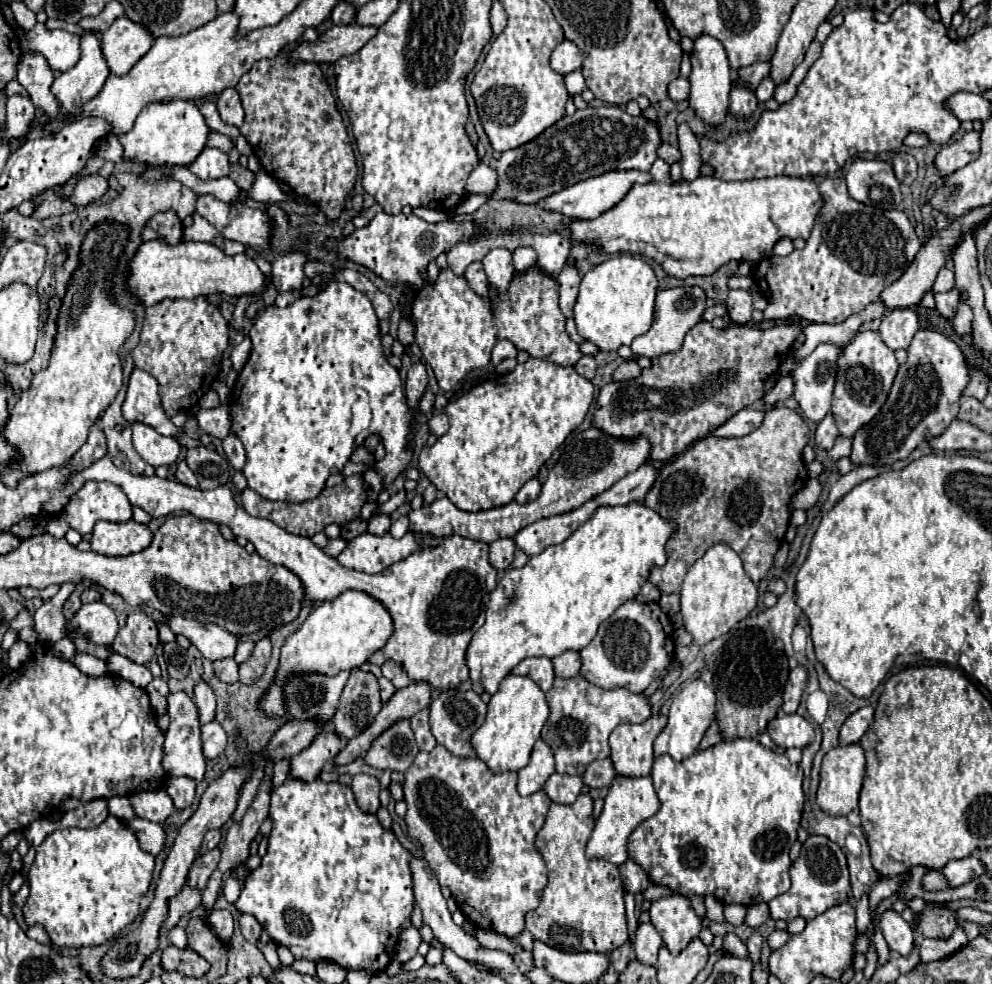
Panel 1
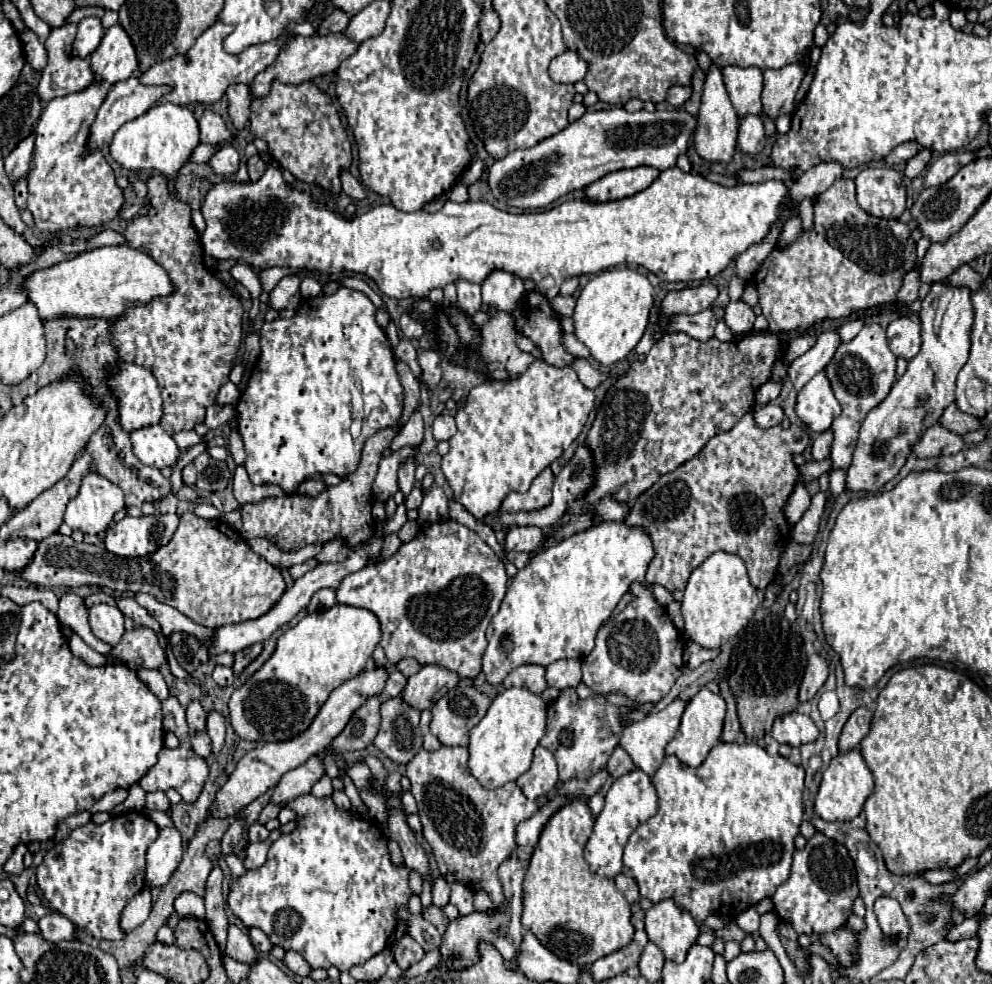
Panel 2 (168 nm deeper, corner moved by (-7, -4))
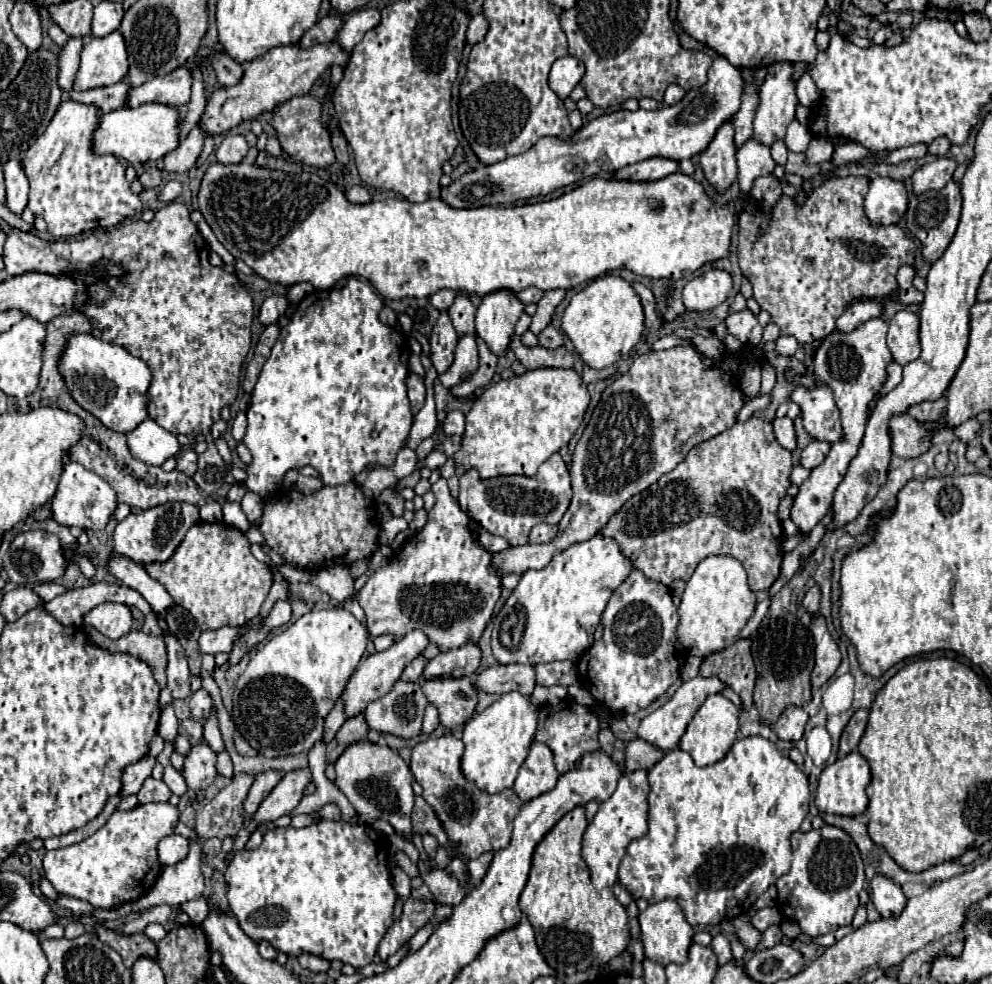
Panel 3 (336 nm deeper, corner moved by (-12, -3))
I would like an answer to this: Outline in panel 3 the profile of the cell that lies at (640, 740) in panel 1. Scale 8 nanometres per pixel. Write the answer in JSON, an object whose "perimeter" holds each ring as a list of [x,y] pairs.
{"perimeter":[[[694,677],[690,681],[684,681],[682,687],[674,693],[674,697],[660,709],[656,709],[654,713],[646,715],[642,721],[640,721],[640,727],[636,731],[636,735],[644,741],[648,741],[650,745],[656,745],[656,749],[660,751],[672,751],[678,747],[678,741],[680,737],[684,735],[686,731],[686,725],[690,723],[692,715],[696,713],[696,709],[704,703],[704,699],[710,695],[710,693],[720,693],[724,689],[724,683],[718,679],[718,677]]]}

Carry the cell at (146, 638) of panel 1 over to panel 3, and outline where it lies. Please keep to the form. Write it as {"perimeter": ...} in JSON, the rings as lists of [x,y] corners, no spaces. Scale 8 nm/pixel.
{"perimeter":[[[84,627],[84,631],[88,633],[88,639],[102,649],[108,649],[110,653],[128,653],[144,661],[152,669],[158,685],[166,687],[166,645],[162,635],[152,637],[142,631],[130,631],[128,635],[114,641],[92,627]]]}

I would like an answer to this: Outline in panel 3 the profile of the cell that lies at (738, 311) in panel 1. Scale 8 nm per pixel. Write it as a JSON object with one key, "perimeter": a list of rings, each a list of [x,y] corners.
{"perimeter":[[[750,309],[730,313],[726,317],[726,325],[728,325],[728,333],[732,333],[742,343],[758,345],[762,341],[762,325],[758,323],[756,315]]]}

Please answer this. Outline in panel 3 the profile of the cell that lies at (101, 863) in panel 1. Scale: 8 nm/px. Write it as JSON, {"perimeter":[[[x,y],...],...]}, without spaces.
{"perimeter":[[[146,803],[130,811],[114,811],[88,839],[64,849],[48,851],[44,855],[44,877],[52,883],[58,895],[88,901],[98,909],[116,909],[138,901],[148,889],[152,889],[162,871],[156,845],[160,839],[172,835],[176,821],[178,807],[170,803]]]}

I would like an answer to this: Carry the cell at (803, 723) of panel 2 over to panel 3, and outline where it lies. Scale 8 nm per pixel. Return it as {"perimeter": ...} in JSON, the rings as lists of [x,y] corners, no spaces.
{"perimeter":[[[788,707],[776,721],[774,731],[782,741],[796,743],[804,735],[806,723],[808,723],[808,713],[802,707]]]}

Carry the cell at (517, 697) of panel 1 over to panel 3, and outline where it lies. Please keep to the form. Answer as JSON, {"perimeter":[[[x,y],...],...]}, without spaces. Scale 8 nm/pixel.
{"perimeter":[[[516,691],[502,695],[488,709],[474,715],[462,731],[464,775],[486,793],[502,793],[504,789],[512,787],[520,765],[528,757],[528,749],[534,741],[536,729],[538,729],[538,707],[530,701],[530,697]]]}

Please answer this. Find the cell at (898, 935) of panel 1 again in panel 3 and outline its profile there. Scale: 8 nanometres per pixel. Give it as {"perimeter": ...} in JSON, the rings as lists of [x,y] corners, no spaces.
{"perimeter":[[[876,875],[872,879],[872,903],[876,905],[882,917],[898,917],[906,905],[906,897],[892,879],[884,875]]]}

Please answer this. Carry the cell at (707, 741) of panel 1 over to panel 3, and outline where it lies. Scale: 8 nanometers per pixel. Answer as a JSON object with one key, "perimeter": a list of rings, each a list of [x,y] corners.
{"perimeter":[[[738,639],[732,647],[704,657],[700,667],[702,677],[718,677],[742,701],[742,709],[752,705],[752,689],[756,681],[754,659],[750,655],[750,641]]]}

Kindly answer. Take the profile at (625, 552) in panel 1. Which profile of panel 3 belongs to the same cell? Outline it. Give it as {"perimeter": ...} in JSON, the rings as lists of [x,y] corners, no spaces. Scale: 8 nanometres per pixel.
{"perimeter":[[[596,533],[592,539],[570,545],[568,549],[556,553],[544,569],[530,569],[522,575],[518,587],[506,599],[500,613],[494,617],[492,629],[492,653],[500,665],[510,663],[528,663],[540,665],[550,661],[578,661],[594,643],[594,631],[600,623],[600,617],[606,609],[610,595],[628,579],[634,569],[634,561],[626,557],[612,537]]]}

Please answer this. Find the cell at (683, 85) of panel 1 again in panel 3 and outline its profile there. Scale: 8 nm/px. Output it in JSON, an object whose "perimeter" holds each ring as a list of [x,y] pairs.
{"perimeter":[[[670,85],[668,89],[666,89],[666,93],[664,93],[664,101],[666,101],[666,105],[674,105],[674,103],[678,103],[682,97],[684,97],[684,89],[680,87],[680,85]]]}

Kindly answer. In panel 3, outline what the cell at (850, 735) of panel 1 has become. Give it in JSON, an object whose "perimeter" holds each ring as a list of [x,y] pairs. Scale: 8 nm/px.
{"perimeter":[[[858,709],[852,719],[848,721],[848,725],[844,727],[842,731],[842,737],[840,737],[840,751],[838,755],[844,757],[848,755],[850,751],[854,751],[866,731],[866,725],[868,725],[868,711],[866,709]]]}

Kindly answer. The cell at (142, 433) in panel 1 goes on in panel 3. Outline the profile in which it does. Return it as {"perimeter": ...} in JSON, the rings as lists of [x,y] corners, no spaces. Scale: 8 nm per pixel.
{"perimeter":[[[146,419],[128,435],[128,447],[138,461],[148,465],[162,465],[166,459],[178,455],[180,443],[176,435],[162,429],[156,421]]]}

